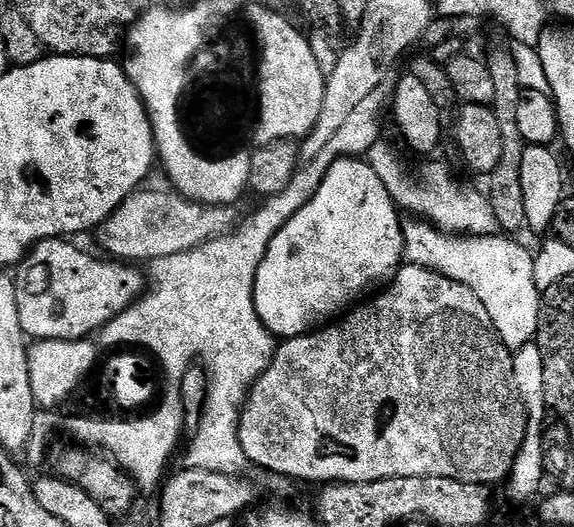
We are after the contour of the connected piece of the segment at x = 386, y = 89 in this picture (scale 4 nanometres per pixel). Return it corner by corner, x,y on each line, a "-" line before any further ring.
387,81
375,93
359,101
357,108
347,117
347,121
339,128
339,133
323,145
323,150
303,166
298,168
291,185
283,189
283,193
268,196
265,203
254,215
240,220
228,235
217,239
209,239
193,251
175,253
175,257
156,259
147,267
147,290
137,302
125,311
120,311
110,323
96,334
89,347
93,347
93,363
89,363
89,371
73,383
71,397
67,404
69,420
65,427
74,435
78,444
89,449
100,449
112,459
122,471
128,471
142,492
156,492
166,478
165,466
169,463
169,454
177,447
177,422
181,419
183,404
180,388
185,374
194,366
193,355
205,359
203,370
209,381
209,389
205,392
205,405
201,424
193,435
193,444
185,455
186,468
222,471
228,475
241,475
247,460
239,441
239,425
241,424
241,408
249,398
249,390
257,382
257,378
271,365
275,354
275,336
263,325
253,300
255,277
259,273
259,265
265,256
265,249
279,229
323,185
323,179
340,159
356,159
367,156
371,169
383,181
387,193
393,198
402,212
414,211
414,216
428,221
434,227
448,231
450,235
492,235
498,230
495,213
489,204
488,194
476,191
473,187
464,187
453,176
453,171
445,163
425,163
418,171
409,171
405,163
397,156
397,151
389,143
377,143
381,139
381,122
387,119
387,108
393,98
394,84

